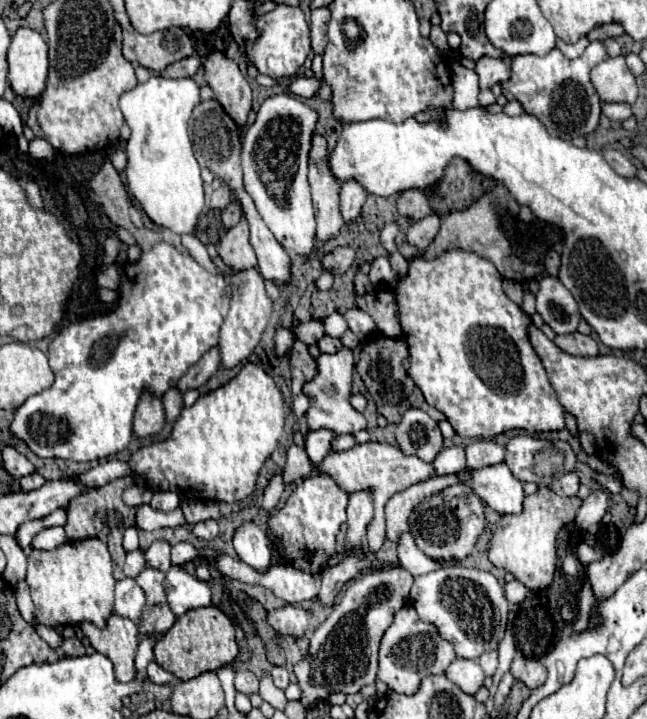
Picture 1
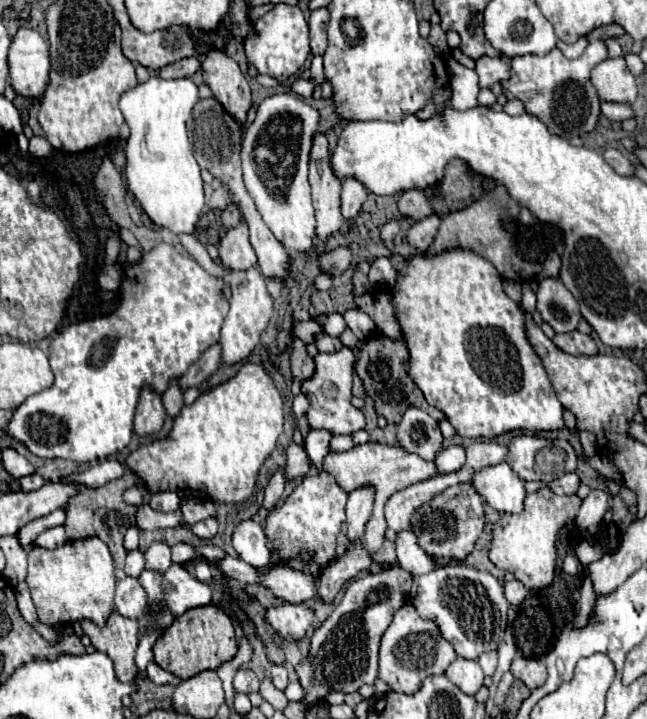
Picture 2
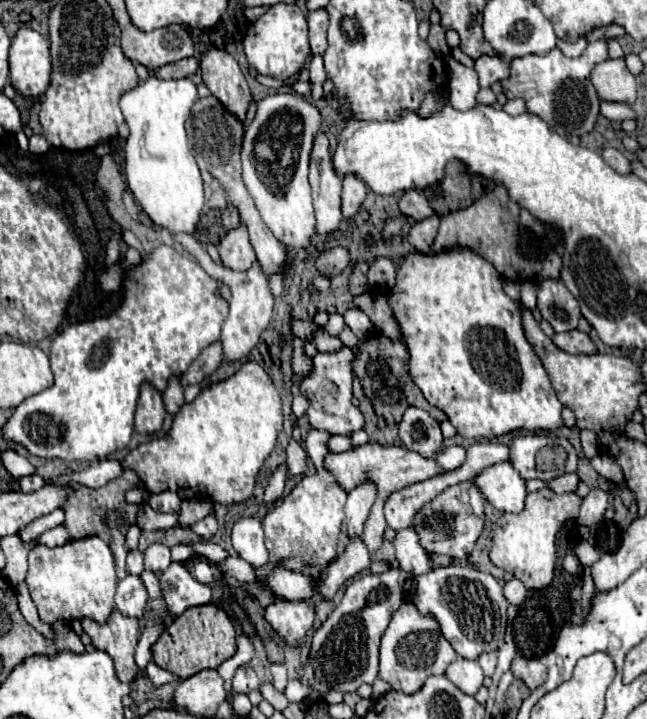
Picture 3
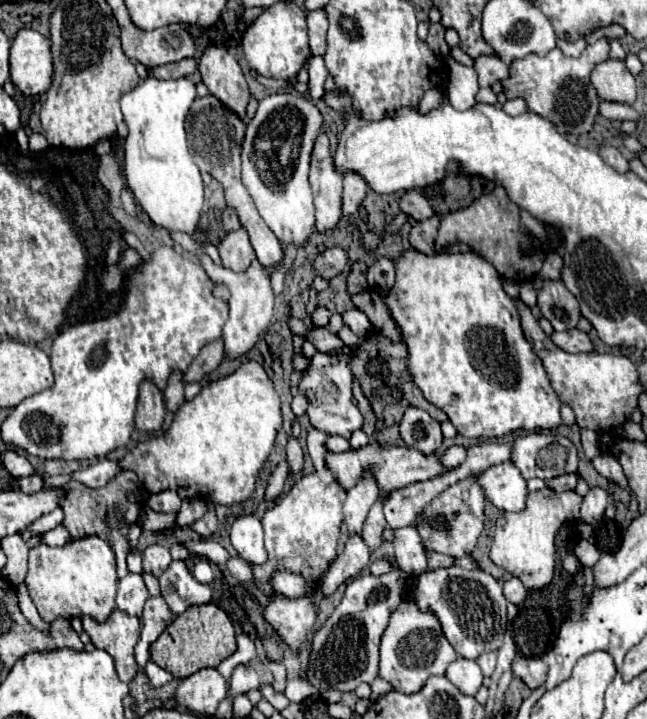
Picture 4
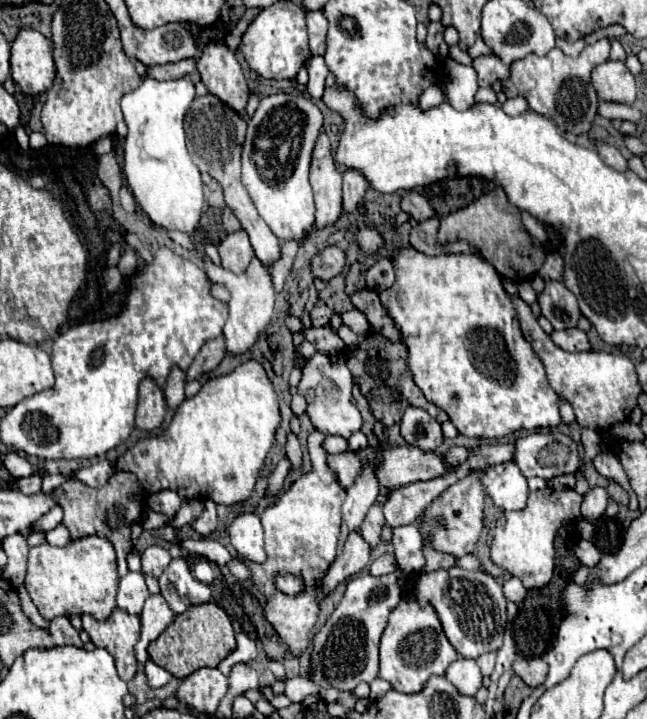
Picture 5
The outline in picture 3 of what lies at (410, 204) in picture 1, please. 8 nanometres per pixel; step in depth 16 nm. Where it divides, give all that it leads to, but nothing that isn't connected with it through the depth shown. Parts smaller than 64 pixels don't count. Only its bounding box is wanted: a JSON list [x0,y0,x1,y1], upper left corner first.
[400,190,434,222]

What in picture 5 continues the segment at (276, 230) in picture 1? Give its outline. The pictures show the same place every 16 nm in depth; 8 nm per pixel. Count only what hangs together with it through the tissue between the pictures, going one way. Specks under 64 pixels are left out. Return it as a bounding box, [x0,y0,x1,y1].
[242,90,322,240]

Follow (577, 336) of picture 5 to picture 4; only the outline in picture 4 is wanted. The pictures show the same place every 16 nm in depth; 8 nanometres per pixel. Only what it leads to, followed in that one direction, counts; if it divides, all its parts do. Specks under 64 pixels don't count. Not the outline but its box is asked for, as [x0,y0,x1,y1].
[552,328,594,352]

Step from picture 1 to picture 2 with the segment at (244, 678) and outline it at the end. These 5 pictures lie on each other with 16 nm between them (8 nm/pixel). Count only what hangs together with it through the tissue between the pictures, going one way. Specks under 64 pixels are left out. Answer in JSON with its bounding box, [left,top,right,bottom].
[234,668,258,694]

